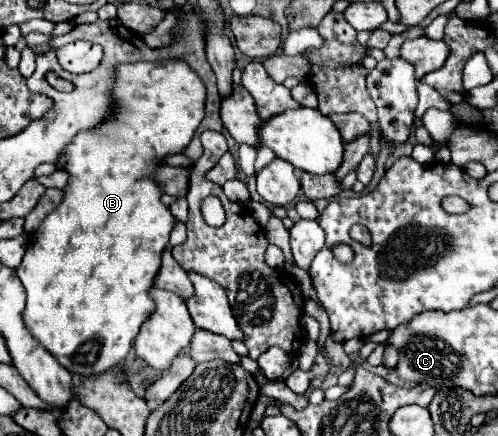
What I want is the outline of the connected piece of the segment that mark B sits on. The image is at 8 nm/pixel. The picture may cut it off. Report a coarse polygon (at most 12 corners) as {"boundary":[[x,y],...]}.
{"boundary":[[185,61],[115,65],[17,269],[73,375],[155,311],[175,217],[153,179],[205,117]]}

